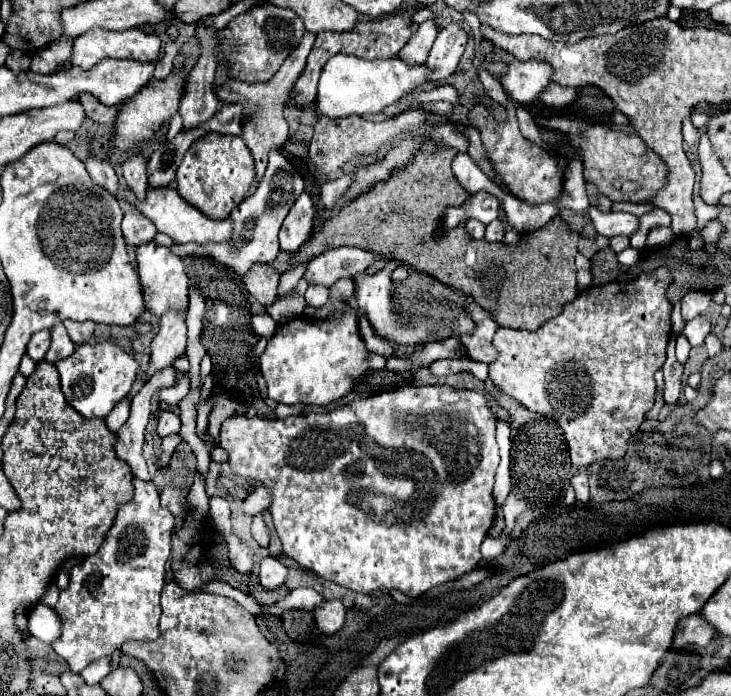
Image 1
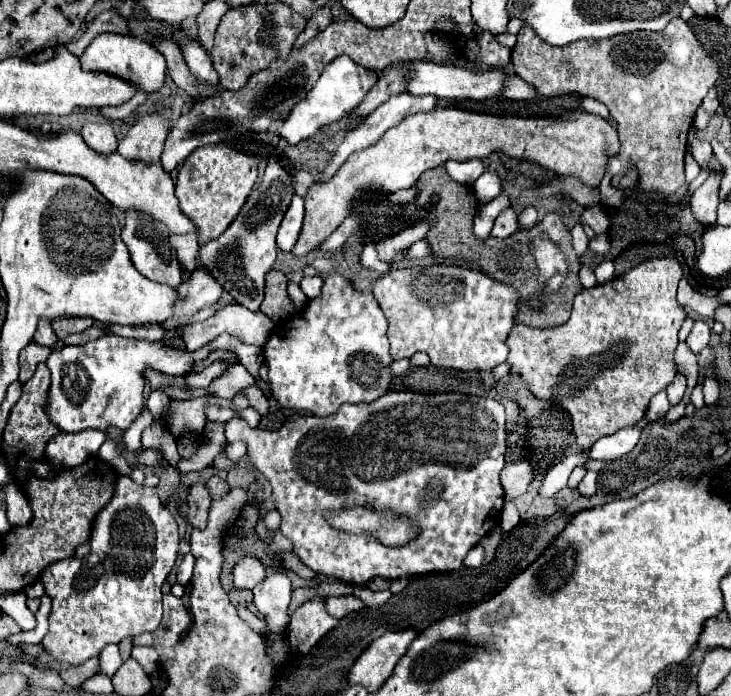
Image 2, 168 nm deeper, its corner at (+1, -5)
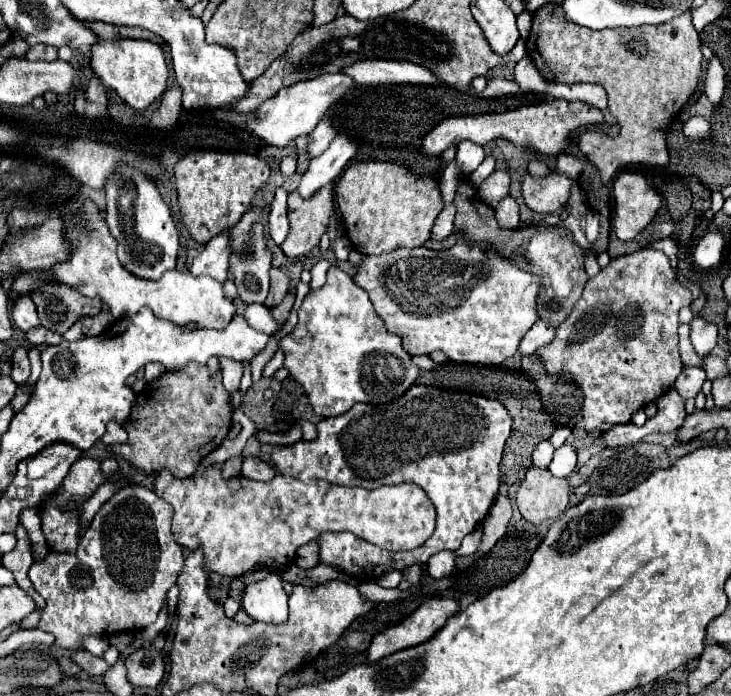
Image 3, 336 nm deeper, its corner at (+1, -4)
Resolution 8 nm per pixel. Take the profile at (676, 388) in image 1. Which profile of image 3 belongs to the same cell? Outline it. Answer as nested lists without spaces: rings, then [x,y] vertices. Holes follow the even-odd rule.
[[[686,367],[676,379],[676,389],[684,399],[692,399],[702,391],[704,381],[704,371],[700,371],[700,367]]]

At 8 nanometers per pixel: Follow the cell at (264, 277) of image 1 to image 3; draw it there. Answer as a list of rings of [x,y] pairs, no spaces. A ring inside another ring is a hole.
[[[272,267],[270,269],[270,293],[268,293],[264,305],[266,307],[278,305],[284,299],[284,295],[288,293],[288,287],[290,287],[290,277],[282,269]]]

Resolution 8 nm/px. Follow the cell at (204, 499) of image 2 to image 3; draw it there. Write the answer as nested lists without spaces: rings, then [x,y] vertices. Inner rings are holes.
[[[212,467],[200,475],[186,477],[186,479],[178,479],[168,469],[162,469],[152,477],[152,489],[174,509],[172,537],[176,539],[176,543],[180,543],[182,547],[190,551],[202,549],[204,569],[214,571],[224,577],[240,577],[252,569],[282,571],[288,565],[292,565],[292,561],[296,559],[298,547],[306,545],[308,541],[312,541],[314,537],[326,531],[352,531],[360,539],[370,541],[388,551],[416,549],[432,535],[434,517],[436,517],[432,501],[428,499],[424,489],[420,489],[414,483],[364,489],[364,487],[332,485],[322,479],[300,481],[298,477],[290,477],[282,473],[278,473],[272,481],[262,483],[262,481],[252,481],[244,475],[224,479],[220,469]]]

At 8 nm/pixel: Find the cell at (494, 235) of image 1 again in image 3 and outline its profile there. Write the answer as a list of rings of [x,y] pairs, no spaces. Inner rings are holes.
[[[510,195],[494,207],[494,215],[502,229],[516,229],[520,225],[520,207]]]

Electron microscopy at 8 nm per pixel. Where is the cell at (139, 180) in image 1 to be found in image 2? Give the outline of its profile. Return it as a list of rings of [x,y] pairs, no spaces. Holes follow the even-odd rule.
[[[148,114],[130,128],[126,138],[118,144],[118,154],[122,154],[126,160],[158,164],[168,130],[170,124],[166,120],[162,120],[158,114]]]

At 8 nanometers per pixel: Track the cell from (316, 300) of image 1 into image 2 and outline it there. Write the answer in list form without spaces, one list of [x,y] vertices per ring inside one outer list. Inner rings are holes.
[[[312,276],[312,278],[302,278],[302,282],[300,282],[300,288],[302,288],[302,292],[312,300],[312,298],[316,298],[316,296],[320,296],[320,290],[322,290],[322,278],[320,276]]]

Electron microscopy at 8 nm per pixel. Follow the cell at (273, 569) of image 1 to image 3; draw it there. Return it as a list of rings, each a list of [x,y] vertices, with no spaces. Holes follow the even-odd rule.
[[[268,573],[262,581],[246,587],[242,609],[254,619],[264,623],[282,623],[288,617],[288,595],[282,589],[278,573]]]

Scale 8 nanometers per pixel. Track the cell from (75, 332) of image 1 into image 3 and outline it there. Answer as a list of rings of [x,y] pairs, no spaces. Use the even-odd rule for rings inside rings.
[[[64,283],[46,285],[30,297],[36,305],[42,327],[54,333],[64,333],[80,317],[98,315],[102,311],[102,301],[98,297],[84,297]]]

